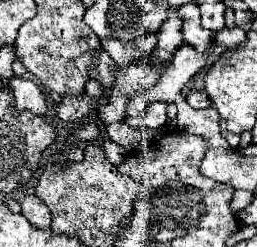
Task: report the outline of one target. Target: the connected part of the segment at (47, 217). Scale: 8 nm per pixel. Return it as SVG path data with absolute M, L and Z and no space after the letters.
M25 195L21 201L21 215L31 221L37 229L47 229L51 225L51 211L43 205L43 201L37 195Z

